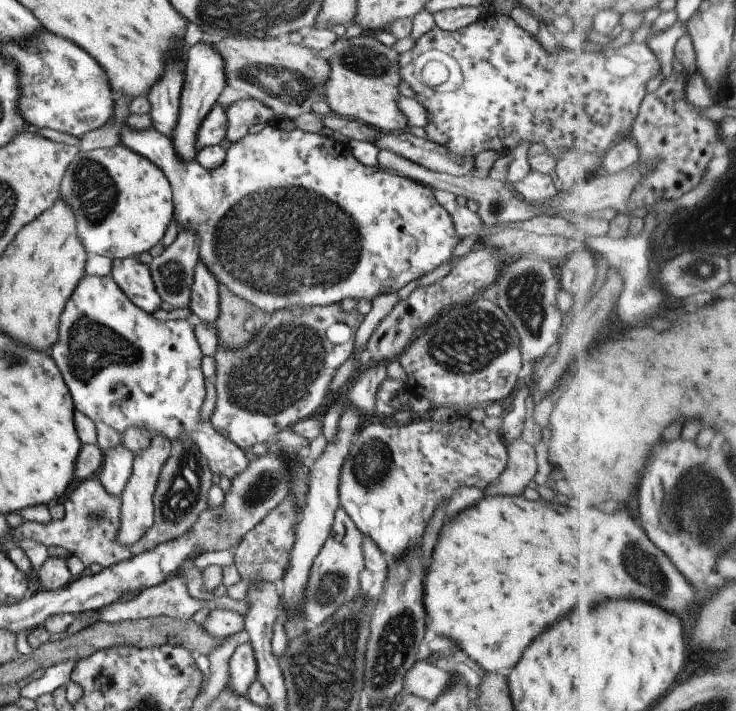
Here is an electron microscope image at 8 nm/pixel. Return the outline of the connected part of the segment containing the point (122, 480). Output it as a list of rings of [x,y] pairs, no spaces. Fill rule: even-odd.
[[[123,444],[102,452],[100,470],[96,476],[105,492],[111,494],[113,498],[120,496],[131,474],[133,457],[134,455]]]

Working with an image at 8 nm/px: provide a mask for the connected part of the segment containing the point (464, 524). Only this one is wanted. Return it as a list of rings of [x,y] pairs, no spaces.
[[[522,493],[517,496],[507,496],[505,494],[483,495],[479,502],[463,508],[457,518],[451,520],[449,526],[443,526],[439,532],[439,540],[433,548],[431,554],[431,564],[425,570],[425,576],[421,580],[421,598],[423,603],[423,614],[428,618],[427,624],[429,630],[436,635],[445,636],[455,642],[454,648],[461,649],[467,654],[472,665],[477,664],[484,672],[505,673],[505,668],[511,668],[517,658],[523,654],[523,650],[531,644],[531,640],[541,634],[547,626],[555,624],[559,618],[563,618],[569,610],[573,608],[587,608],[593,610],[601,602],[607,600],[643,600],[643,602],[655,602],[657,606],[663,606],[665,610],[671,610],[673,614],[683,614],[687,612],[687,606],[697,604],[697,594],[695,588],[691,586],[689,579],[671,562],[670,555],[665,554],[657,544],[651,539],[647,531],[635,522],[627,512],[599,512],[599,508],[587,508],[587,510],[571,510],[565,506],[557,504],[547,504],[547,502],[535,502],[526,500]]]

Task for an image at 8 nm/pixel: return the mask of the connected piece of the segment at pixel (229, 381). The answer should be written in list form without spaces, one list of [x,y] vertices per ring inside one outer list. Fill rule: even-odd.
[[[339,302],[327,306],[279,309],[266,317],[265,324],[251,342],[241,348],[225,348],[218,344],[213,356],[215,370],[211,377],[215,389],[215,404],[209,422],[213,430],[228,438],[242,450],[261,442],[269,443],[277,432],[298,420],[317,415],[326,405],[327,390],[335,370],[349,358],[355,332],[363,316],[355,310],[345,312]]]

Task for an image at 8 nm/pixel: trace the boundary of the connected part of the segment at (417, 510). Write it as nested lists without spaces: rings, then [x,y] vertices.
[[[464,414],[456,420],[434,422],[417,418],[405,425],[364,422],[351,440],[339,473],[338,496],[343,512],[389,560],[421,544],[433,510],[461,486],[485,489],[495,482],[507,462],[500,435]]]

